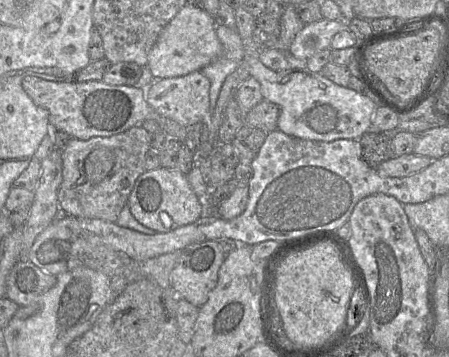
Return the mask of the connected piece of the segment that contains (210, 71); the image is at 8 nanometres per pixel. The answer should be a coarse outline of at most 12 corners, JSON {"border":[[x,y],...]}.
{"border":[[216,26],[222,53],[200,70],[210,82],[210,111],[225,78],[246,56],[236,29]]}

